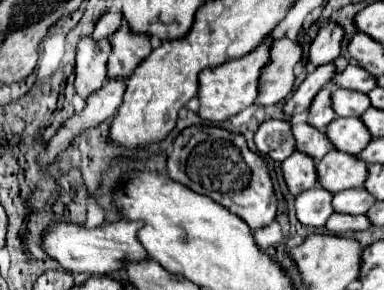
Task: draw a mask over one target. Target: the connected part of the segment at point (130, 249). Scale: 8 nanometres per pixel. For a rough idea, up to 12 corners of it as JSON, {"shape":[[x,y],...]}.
{"shape":[[142,222],[50,224],[42,248],[66,272],[108,274],[148,254]]}

